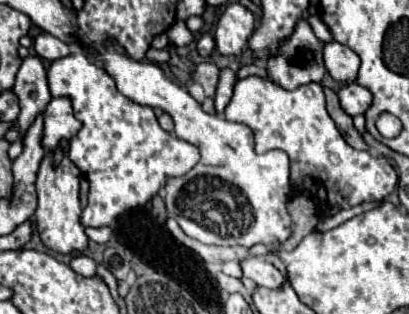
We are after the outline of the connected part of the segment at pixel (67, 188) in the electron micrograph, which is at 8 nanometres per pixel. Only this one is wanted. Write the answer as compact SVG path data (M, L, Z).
M62 143L64 147L64 159L60 161L58 167L52 165L52 155L46 155L42 159L38 179L36 179L36 191L38 191L38 209L36 209L36 227L42 243L62 255L72 255L72 253L82 253L88 249L88 237L84 233L84 227L80 223L82 207L80 207L80 171L78 167L68 159L66 149L68 143Z

